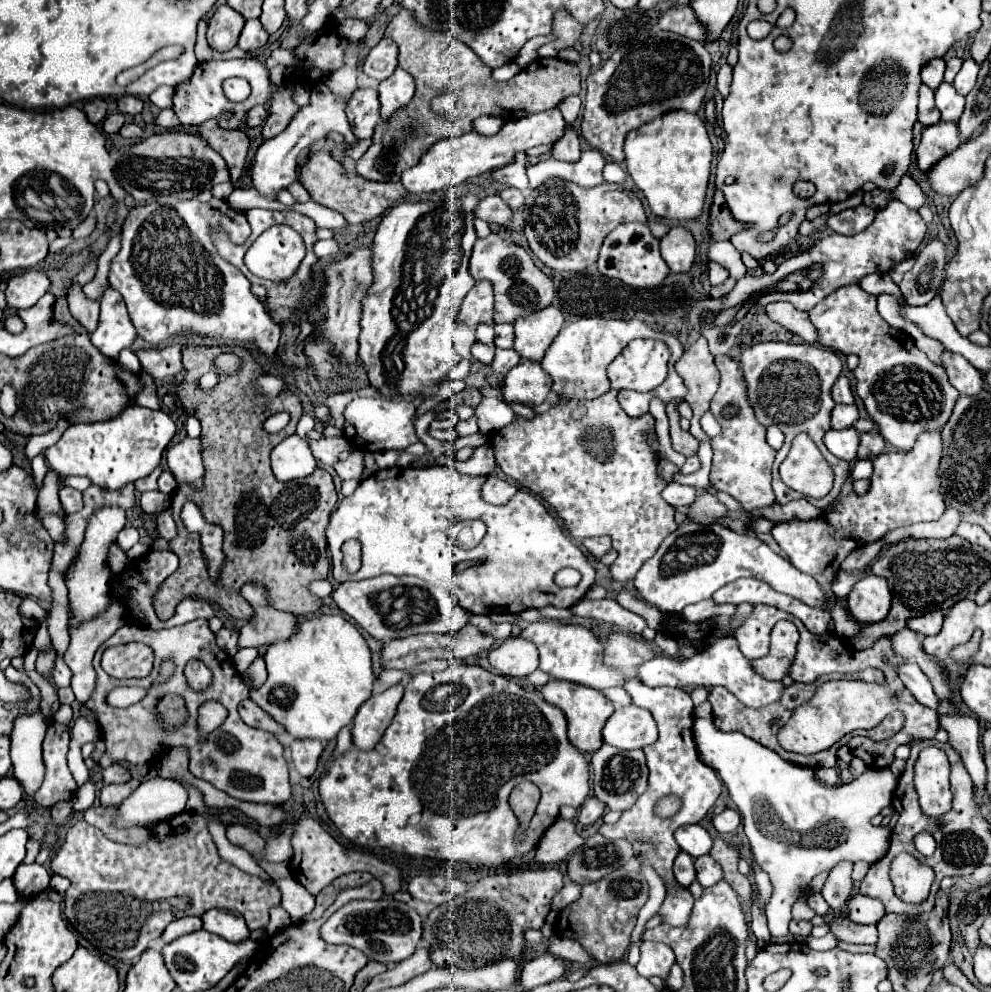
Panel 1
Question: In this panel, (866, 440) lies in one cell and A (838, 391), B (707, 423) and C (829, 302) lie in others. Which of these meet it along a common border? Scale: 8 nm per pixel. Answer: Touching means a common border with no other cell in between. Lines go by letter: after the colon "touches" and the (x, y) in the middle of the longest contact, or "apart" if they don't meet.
A: apart
B: apart
C: touches (882, 436)

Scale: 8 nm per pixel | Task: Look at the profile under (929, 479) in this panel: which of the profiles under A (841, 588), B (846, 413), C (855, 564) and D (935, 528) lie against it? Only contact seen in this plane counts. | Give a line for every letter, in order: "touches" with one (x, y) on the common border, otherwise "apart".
A: touches (831, 586)
B: apart
C: touches (856, 549)
D: touches (915, 523)

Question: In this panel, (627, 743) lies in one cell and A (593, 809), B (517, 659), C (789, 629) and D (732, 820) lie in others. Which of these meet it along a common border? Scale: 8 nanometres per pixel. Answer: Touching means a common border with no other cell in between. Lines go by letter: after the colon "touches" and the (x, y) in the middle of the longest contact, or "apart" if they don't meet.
A: apart
B: apart
C: apart
D: apart

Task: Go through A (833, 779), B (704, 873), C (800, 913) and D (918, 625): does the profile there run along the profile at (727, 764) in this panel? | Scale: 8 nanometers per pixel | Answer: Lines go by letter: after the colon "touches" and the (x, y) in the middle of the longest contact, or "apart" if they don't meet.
A: touches (825, 783)
B: apart
C: touches (792, 907)
D: apart

